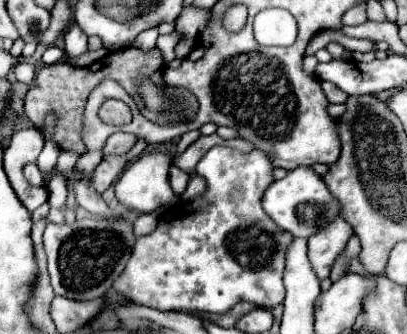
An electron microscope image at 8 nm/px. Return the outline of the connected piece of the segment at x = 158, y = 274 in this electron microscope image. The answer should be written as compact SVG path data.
M213 146L197 164L197 174L207 180L205 194L195 198L193 202L175 204L159 218L155 232L137 238L127 268L115 280L113 290L135 304L157 310L223 314L229 312L231 306L235 306L239 300L255 302L263 308L275 308L283 302L285 296L285 252L287 246L293 242L293 236L289 232L283 232L261 206L263 192L273 182L271 158L267 156L267 152L261 150L245 154L237 148Z

